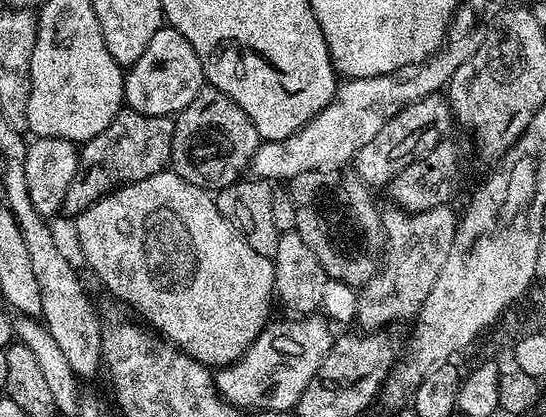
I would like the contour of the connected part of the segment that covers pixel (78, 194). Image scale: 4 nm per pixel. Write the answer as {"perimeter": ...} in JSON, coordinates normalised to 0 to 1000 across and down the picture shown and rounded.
{"perimeter":[[[236,261],[218,266],[190,319],[148,345],[147,398],[114,484],[112,513],[141,520],[189,468],[306,408],[317,326],[319,285],[310,276],[266,276]]]}

